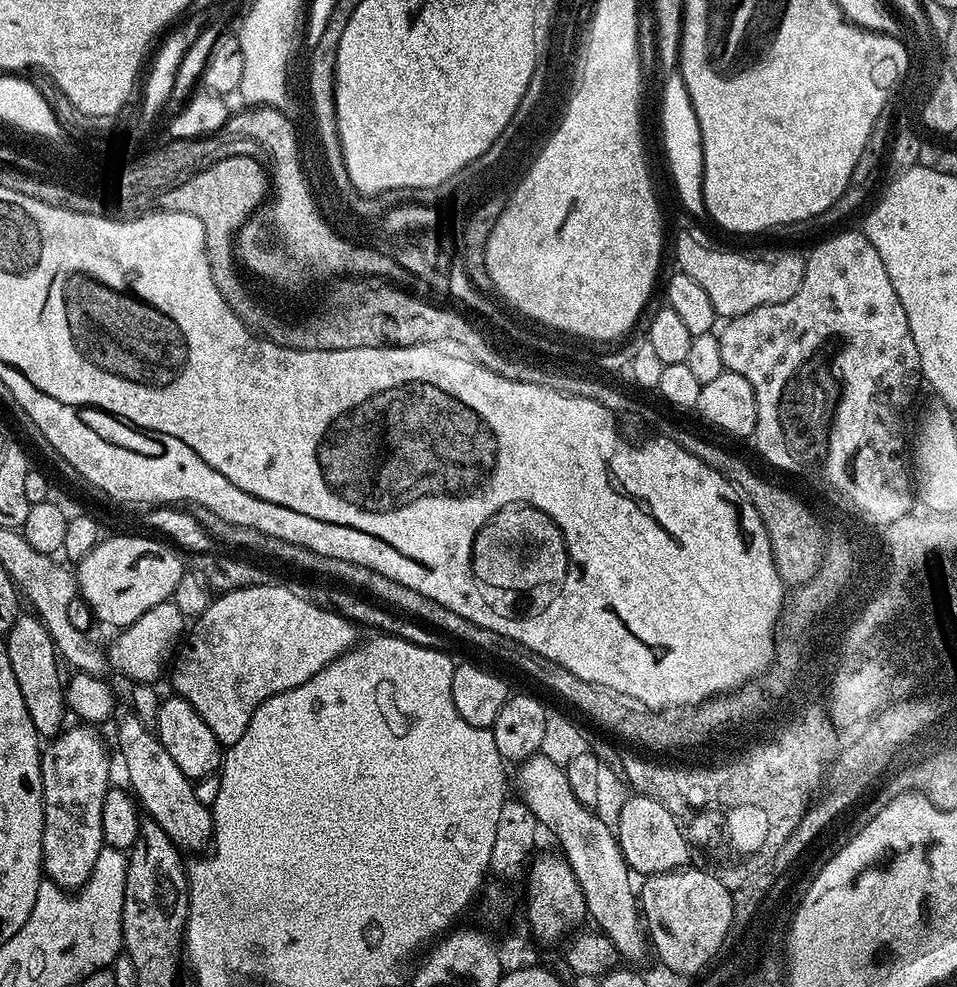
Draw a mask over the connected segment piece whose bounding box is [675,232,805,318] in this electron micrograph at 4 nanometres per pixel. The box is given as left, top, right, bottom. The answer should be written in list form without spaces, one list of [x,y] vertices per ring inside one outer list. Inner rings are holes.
[[[680,232],[676,236],[676,265],[681,272],[690,274],[702,290],[706,290],[706,295],[710,298],[710,303],[714,305],[717,317],[731,318],[741,316],[758,306],[767,304],[777,304],[786,302],[786,298],[794,298],[798,294],[798,286],[802,286],[802,274],[804,273],[805,257],[799,256],[796,252],[784,252],[781,256],[772,256],[769,260],[755,260],[752,256],[743,256],[740,252],[727,252],[724,248],[711,248],[708,244],[703,244],[696,236],[691,236],[688,232]]]

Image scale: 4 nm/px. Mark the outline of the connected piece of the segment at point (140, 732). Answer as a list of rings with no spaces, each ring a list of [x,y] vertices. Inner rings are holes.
[[[128,714],[121,718],[120,725],[116,728],[116,744],[120,747],[128,780],[132,783],[130,788],[139,807],[154,822],[158,822],[158,826],[162,826],[177,849],[185,853],[203,853],[212,843],[212,809],[209,805],[198,802],[193,781],[188,780],[182,770],[178,770],[174,758],[166,754],[166,746],[162,746],[155,731],[144,728],[138,717]]]

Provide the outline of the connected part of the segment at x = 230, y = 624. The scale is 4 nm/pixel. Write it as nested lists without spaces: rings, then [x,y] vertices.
[[[269,582],[267,584],[255,584],[249,588],[242,590],[234,590],[233,592],[219,593],[209,603],[207,610],[198,617],[195,617],[193,626],[190,631],[183,637],[182,643],[179,645],[178,651],[174,656],[174,663],[170,668],[170,676],[172,672],[172,688],[171,691],[182,697],[186,702],[190,702],[190,706],[194,706],[194,710],[198,710],[198,714],[202,714],[202,722],[206,722],[206,726],[210,726],[210,730],[214,734],[214,738],[218,738],[218,742],[222,746],[227,746],[238,742],[238,738],[242,738],[246,726],[250,726],[250,718],[254,718],[254,710],[258,710],[258,706],[268,696],[274,694],[282,694],[291,688],[302,686],[302,682],[306,682],[310,678],[314,678],[314,674],[318,674],[318,670],[322,670],[331,660],[337,660],[343,652],[347,652],[349,648],[357,643],[358,632],[357,625],[345,616],[339,616],[337,612],[332,611],[327,606],[321,606],[319,603],[311,604],[304,596],[299,596],[296,592],[291,592],[288,588],[283,588],[280,584]]]

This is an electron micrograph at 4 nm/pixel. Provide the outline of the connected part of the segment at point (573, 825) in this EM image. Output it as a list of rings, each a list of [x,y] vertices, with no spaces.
[[[537,754],[523,761],[519,768],[516,776],[519,797],[533,812],[537,823],[556,836],[564,859],[582,886],[588,916],[598,924],[599,931],[608,937],[623,959],[640,957],[644,952],[644,942],[646,946],[646,936],[642,931],[634,886],[632,888],[630,884],[632,874],[621,854],[615,831],[580,803],[570,788],[565,769],[550,758]]]

